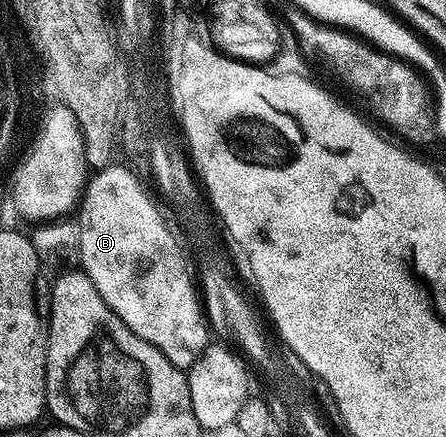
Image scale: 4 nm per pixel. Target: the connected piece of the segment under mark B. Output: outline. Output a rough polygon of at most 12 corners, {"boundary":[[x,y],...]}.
{"boundary":[[91,174],[78,265],[124,326],[187,371],[210,341],[161,206]]}

